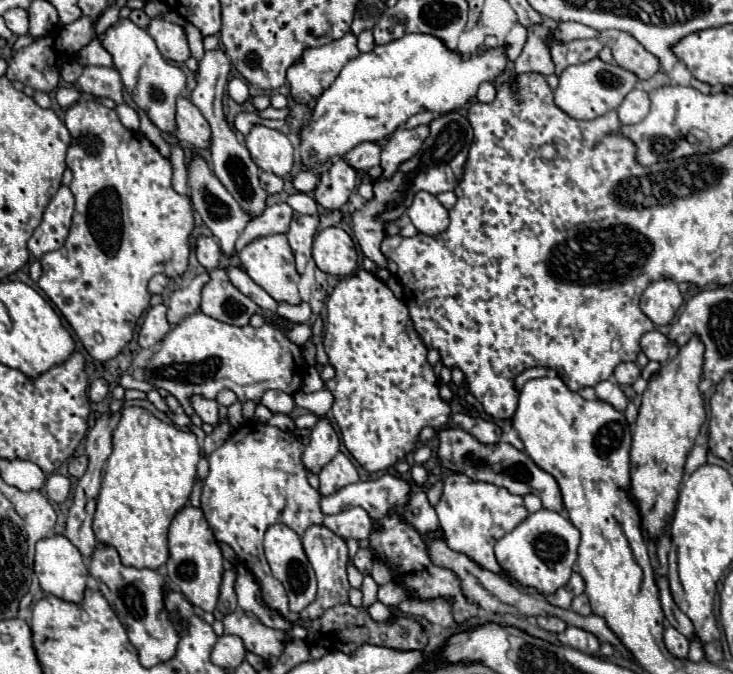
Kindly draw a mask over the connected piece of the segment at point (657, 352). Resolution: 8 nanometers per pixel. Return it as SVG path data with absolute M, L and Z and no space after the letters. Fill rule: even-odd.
M653 330L653 332L647 332L641 338L641 350L647 354L649 360L655 360L655 362L663 364L663 362L669 360L671 344L669 344L665 334L661 334L659 330Z

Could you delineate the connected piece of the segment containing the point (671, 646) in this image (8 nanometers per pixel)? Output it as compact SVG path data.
M667 628L663 638L665 638L667 650L669 650L673 656L677 656L677 658L687 658L687 654L689 654L689 642L687 642L687 638L685 638L683 634L679 634L675 628Z

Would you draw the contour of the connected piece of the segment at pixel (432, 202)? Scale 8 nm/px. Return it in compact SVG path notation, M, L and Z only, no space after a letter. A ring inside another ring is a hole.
M417 192L407 214L415 228L429 236L439 234L449 226L447 208L443 208L443 204L429 192Z

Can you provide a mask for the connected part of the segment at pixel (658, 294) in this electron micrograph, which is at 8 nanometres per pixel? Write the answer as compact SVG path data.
M657 280L647 286L641 296L641 310L657 324L669 324L679 306L683 304L683 294L673 280Z

